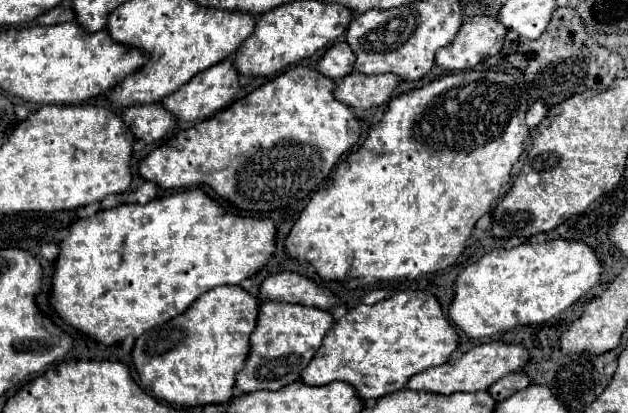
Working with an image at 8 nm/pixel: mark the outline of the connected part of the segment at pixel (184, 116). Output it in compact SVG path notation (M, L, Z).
M223 60L221 64L215 64L213 68L207 68L205 72L193 76L193 80L189 80L187 84L183 84L177 92L165 96L161 100L163 108L169 110L177 120L181 122L195 122L195 120L205 120L209 116L213 116L215 112L223 110L239 92L241 84L239 84L239 74L233 68L231 60Z

